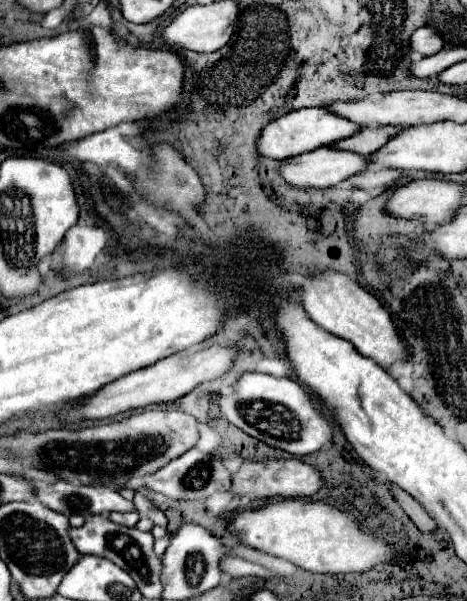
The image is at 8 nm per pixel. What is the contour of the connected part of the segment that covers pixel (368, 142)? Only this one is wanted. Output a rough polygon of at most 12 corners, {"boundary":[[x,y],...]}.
{"boundary":[[371,126],[333,148],[373,154],[403,126]]}

